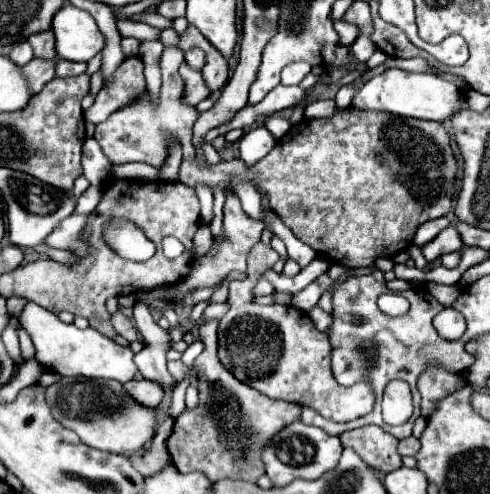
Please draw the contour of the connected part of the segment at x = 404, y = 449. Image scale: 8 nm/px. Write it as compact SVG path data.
M408 437L408 439L402 439L400 445L398 445L398 453L400 455L416 455L420 449L420 441L416 437Z

